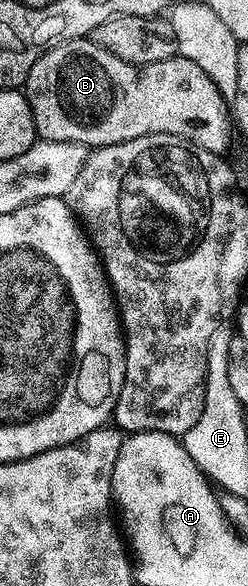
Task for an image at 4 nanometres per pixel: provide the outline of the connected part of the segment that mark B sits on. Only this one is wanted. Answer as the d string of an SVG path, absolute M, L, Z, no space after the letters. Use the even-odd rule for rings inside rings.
M78 37L75 41L62 41L59 45L52 45L40 59L36 59L36 63L32 67L32 71L28 71L28 79L24 86L24 92L28 103L32 107L32 119L34 120L35 134L43 141L71 141L72 143L80 143L87 147L101 147L104 145L115 145L116 143L124 143L128 139L140 139L144 135L152 135L153 133L163 133L164 135L176 135L182 137L186 141L190 141L193 145L199 145L202 149L207 149L210 153L223 154L226 150L228 141L228 109L225 109L224 98L215 88L214 83L209 77L202 72L200 67L194 62L190 62L188 58L181 55L161 61L160 63L152 63L151 65L129 65L124 63L124 59L116 59L116 55L112 55L108 51L104 51L104 47L97 45L93 39Z

